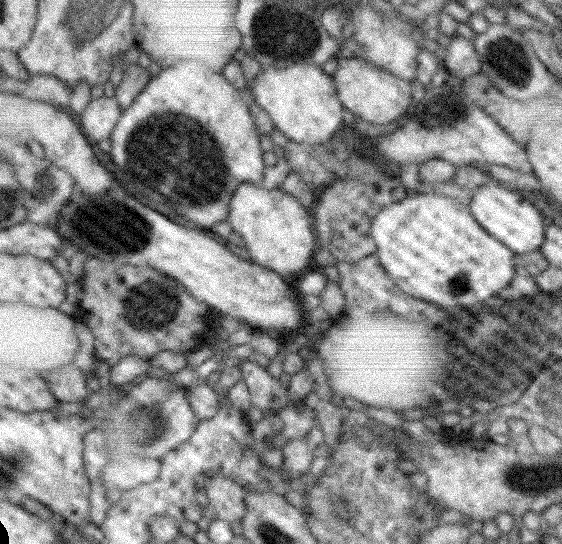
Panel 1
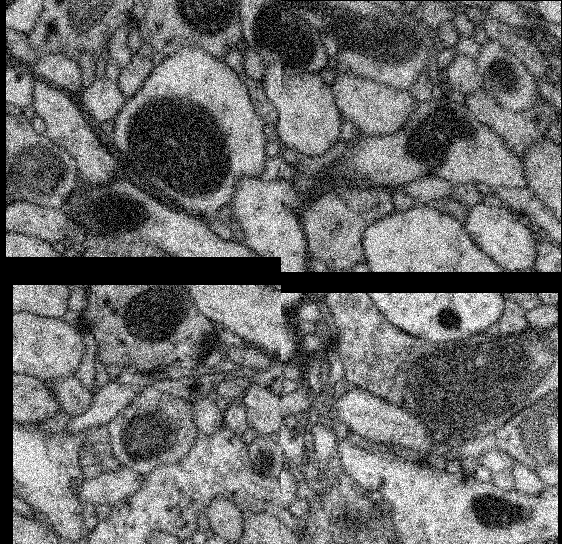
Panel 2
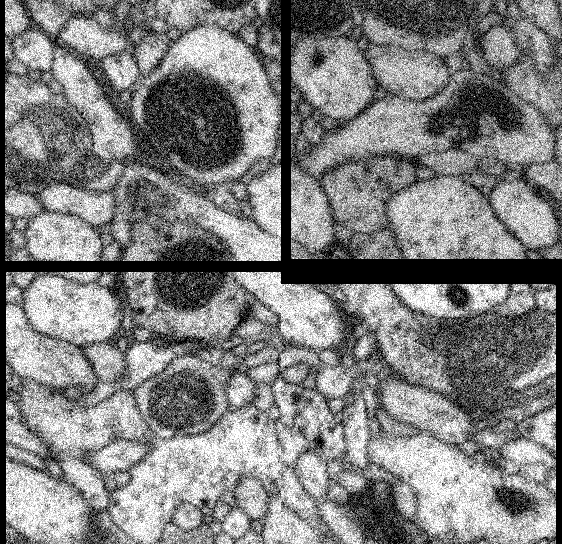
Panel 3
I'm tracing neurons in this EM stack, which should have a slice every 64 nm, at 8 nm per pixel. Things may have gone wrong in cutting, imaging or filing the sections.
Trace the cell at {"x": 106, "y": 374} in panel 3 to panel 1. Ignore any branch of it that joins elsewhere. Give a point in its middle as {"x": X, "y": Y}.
{"x": 66, "y": 384}

